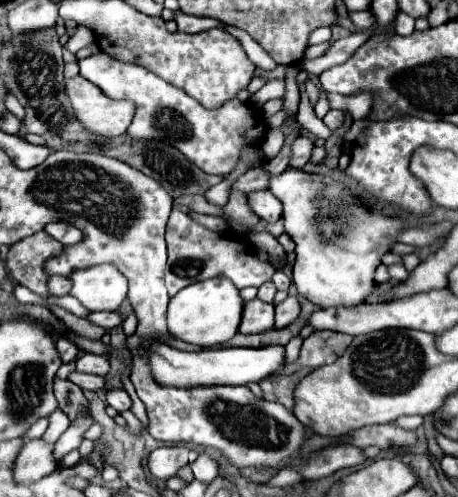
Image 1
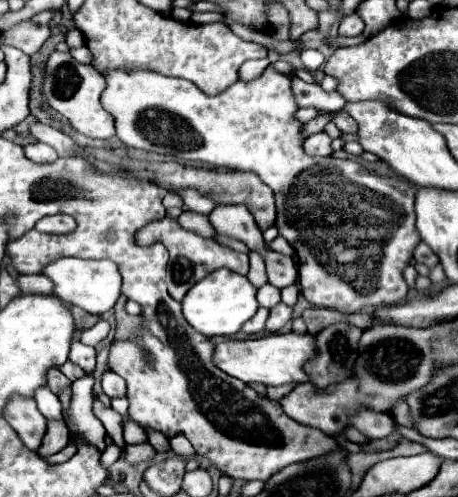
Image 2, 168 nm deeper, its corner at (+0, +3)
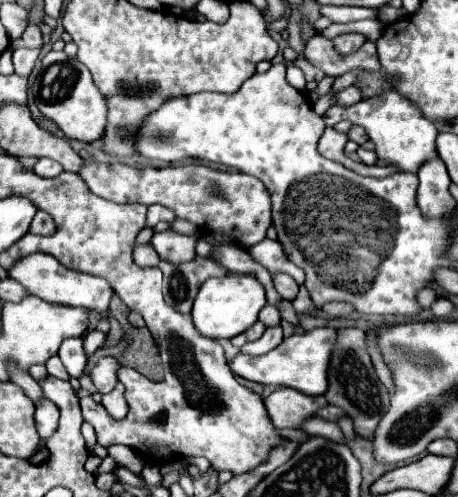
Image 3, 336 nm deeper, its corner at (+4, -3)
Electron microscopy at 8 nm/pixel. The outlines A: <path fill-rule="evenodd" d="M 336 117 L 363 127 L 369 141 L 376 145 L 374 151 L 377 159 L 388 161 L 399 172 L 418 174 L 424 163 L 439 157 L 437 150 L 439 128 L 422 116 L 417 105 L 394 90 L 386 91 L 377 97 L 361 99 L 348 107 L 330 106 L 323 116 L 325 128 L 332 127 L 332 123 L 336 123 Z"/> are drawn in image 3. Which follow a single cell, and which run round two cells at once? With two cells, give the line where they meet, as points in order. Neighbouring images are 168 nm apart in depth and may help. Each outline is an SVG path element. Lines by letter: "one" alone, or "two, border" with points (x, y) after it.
A: one

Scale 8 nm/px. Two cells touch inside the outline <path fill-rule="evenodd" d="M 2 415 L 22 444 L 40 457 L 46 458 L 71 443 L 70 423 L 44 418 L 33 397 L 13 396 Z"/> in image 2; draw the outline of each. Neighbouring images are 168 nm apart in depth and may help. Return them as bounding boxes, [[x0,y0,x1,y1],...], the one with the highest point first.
[[3,396,46,452],[37,420,72,458]]

